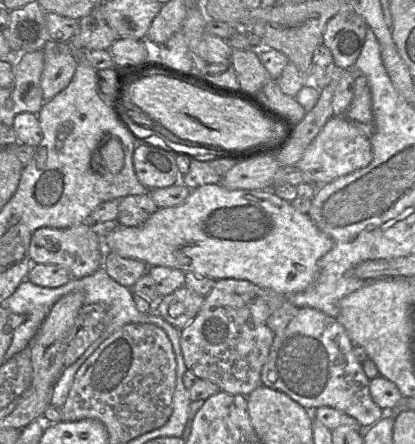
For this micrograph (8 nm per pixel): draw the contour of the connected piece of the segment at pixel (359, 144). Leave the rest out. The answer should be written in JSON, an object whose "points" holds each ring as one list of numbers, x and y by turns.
{"points":[[332,116,305,149,297,165,309,182,318,187,365,168,371,161,370,139,343,116]]}

